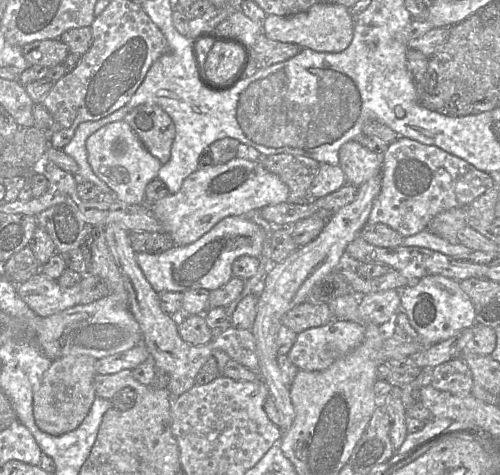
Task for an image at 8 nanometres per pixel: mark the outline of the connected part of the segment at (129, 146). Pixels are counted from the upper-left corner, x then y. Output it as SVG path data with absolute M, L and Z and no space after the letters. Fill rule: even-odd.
M123 120L109 123L91 134L86 141L88 163L95 175L117 195L117 201L142 204L148 183L158 178L162 163L144 147L137 134Z

